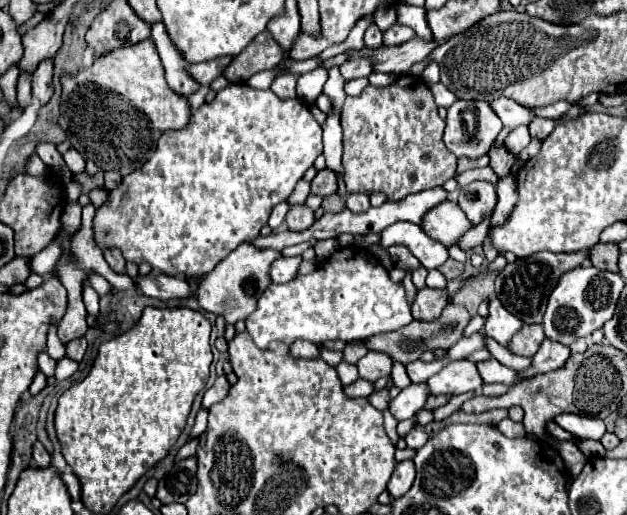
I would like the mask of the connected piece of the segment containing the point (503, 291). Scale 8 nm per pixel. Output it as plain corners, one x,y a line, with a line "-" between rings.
537,252
529,258
519,258
513,264
507,264
503,272
497,274
495,286
497,286
497,298
501,304
515,314
523,324
541,324
547,298
553,292
559,276
571,268
581,266
589,258
587,252
579,254
553,254
553,252

